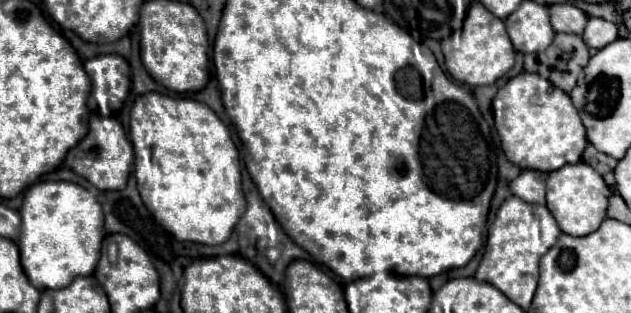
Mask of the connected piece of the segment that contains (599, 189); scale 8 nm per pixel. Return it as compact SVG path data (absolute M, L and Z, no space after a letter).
M586 162L568 164L568 166L562 166L560 170L554 170L548 174L548 186L546 186L548 210L552 214L556 210L556 222L560 226L560 230L570 236L586 236L600 226L600 222L606 218L610 194L612 192L606 186L606 182L602 180L602 176Z

